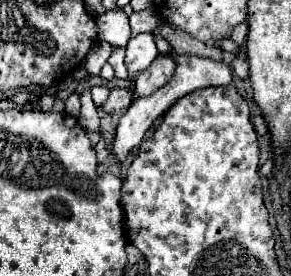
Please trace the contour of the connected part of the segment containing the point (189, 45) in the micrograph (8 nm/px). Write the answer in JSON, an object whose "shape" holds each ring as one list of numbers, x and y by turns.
{"shape":[[163,24,161,28,155,28,155,34,161,34,163,38,169,40,169,44,175,48,177,54,191,54,191,56,205,56,217,62,223,62,223,52,219,48,211,48,205,46,203,42,195,40,193,36,187,36,183,32,173,32,173,28,167,28,167,24]]}

